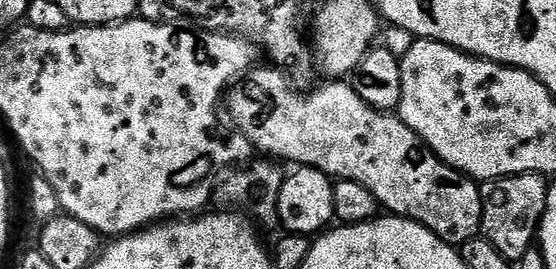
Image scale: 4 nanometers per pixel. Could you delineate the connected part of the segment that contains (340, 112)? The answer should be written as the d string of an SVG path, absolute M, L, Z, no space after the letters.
M267 65L268 67L257 66L255 69L248 72L243 79L236 80L226 92L226 115L232 118L232 123L236 126L235 130L239 134L245 135L249 141L252 142L253 148L257 152L265 151L265 156L271 157L273 160L281 161L285 159L286 162L292 163L296 167L313 167L319 171L324 171L333 180L339 181L342 179L353 179L358 181L358 185L366 185L366 189L370 189L370 193L374 193L374 197L379 201L381 208L385 212L391 213L396 217L403 217L406 219L413 219L415 223L422 224L426 229L430 229L442 241L459 245L477 238L481 234L480 221L482 219L482 197L480 196L480 183L477 180L468 178L460 171L454 170L452 167L447 167L444 162L437 157L435 153L428 150L414 133L414 129L410 129L400 120L399 114L389 113L387 111L378 111L366 105L357 93L355 87L348 81L324 81L321 87L316 87L313 91L295 91L292 88L292 83L287 79L285 72L275 65Z

